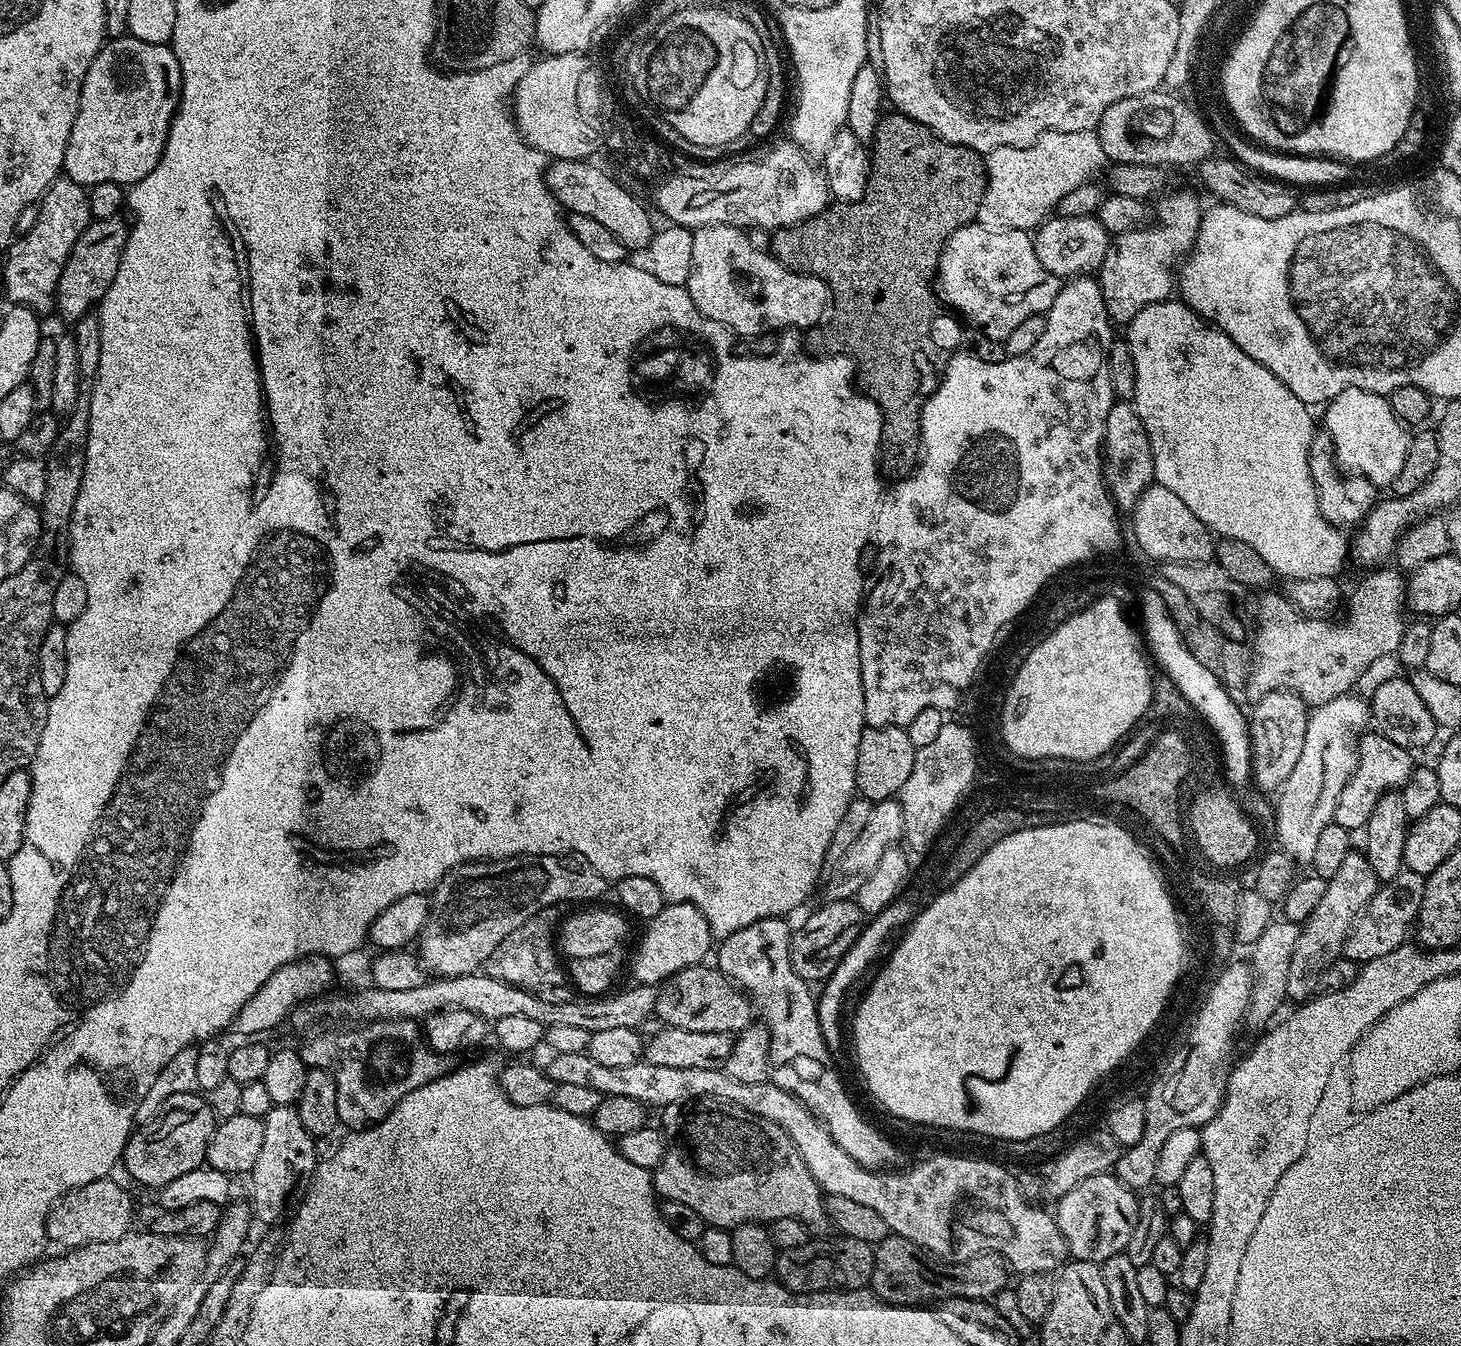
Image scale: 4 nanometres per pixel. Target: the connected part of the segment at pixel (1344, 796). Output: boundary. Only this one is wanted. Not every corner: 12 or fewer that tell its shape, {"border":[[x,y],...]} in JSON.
{"border":[[1379,732],[1358,740],[1335,824],[1363,829],[1384,792],[1403,789],[1409,749]]}

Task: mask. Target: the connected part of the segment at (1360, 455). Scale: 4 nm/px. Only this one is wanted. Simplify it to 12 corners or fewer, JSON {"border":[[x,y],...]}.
{"border":[[1344,388],[1322,428],[1336,463],[1377,486],[1402,470],[1409,429],[1391,399]]}

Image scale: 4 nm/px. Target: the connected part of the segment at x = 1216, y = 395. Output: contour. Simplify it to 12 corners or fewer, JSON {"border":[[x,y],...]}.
{"border":[[1179,298],[1126,325],[1155,483],[1277,577],[1335,577],[1314,425]]}

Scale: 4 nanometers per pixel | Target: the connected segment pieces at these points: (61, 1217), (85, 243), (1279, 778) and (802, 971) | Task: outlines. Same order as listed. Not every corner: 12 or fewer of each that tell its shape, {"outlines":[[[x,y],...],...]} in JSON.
{"outlines":[[[90,1180],[52,1205],[49,1241],[71,1250],[133,1231],[132,1196]],[[93,219],[58,278],[55,311],[75,322],[110,290],[129,221]],[[1267,692],[1248,719],[1251,779],[1264,794],[1290,778],[1309,705]],[[829,900],[793,931],[792,969],[827,980],[866,925]]]}

